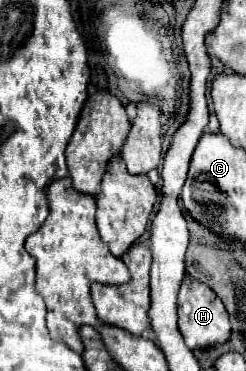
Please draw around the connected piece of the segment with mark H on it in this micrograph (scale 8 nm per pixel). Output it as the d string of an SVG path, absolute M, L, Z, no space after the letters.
M186 276L180 284L178 292L178 328L190 348L208 348L216 344L224 344L230 338L230 320L224 304L216 296L216 292L200 280L192 280Z

